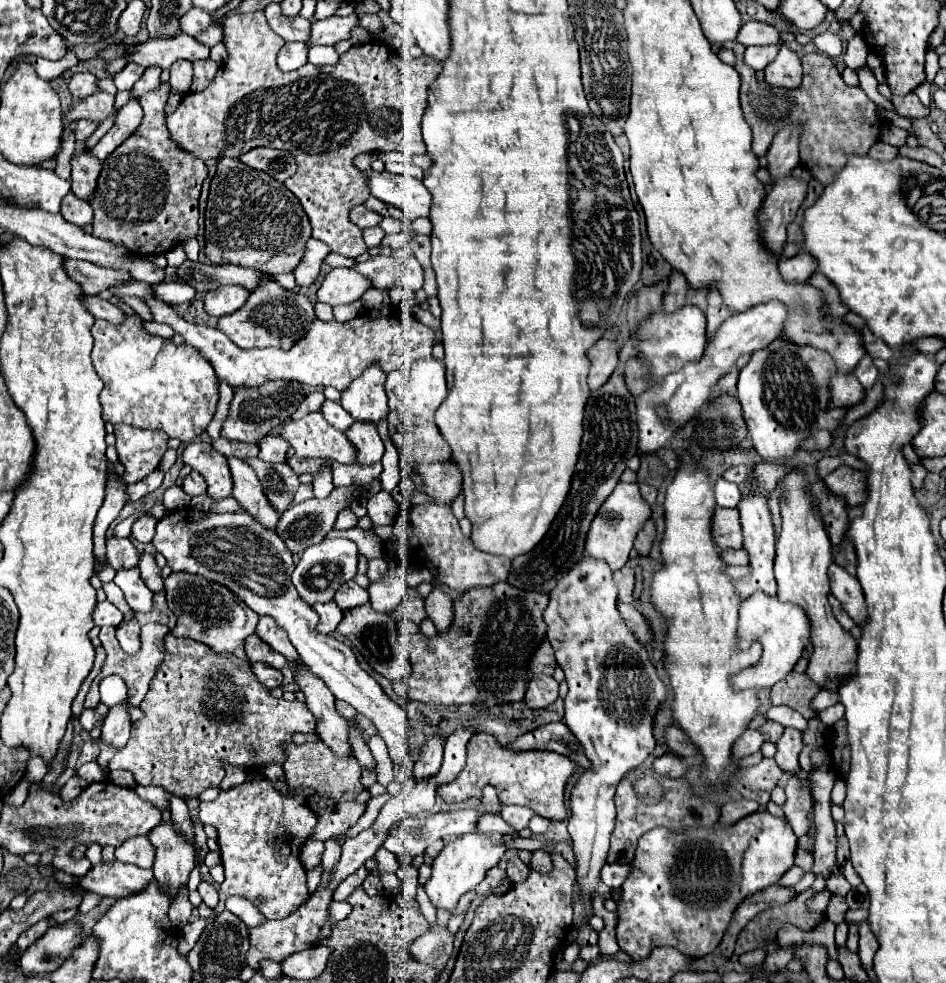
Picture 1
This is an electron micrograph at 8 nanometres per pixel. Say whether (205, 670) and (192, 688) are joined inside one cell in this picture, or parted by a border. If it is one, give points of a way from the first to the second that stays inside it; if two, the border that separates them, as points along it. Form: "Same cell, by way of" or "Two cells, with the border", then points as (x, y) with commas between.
Same cell, by way of (200, 679)

